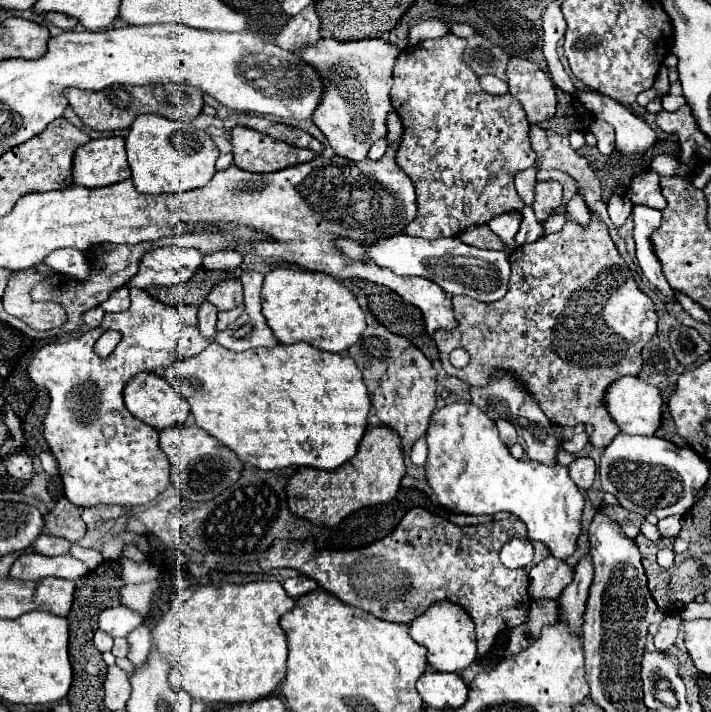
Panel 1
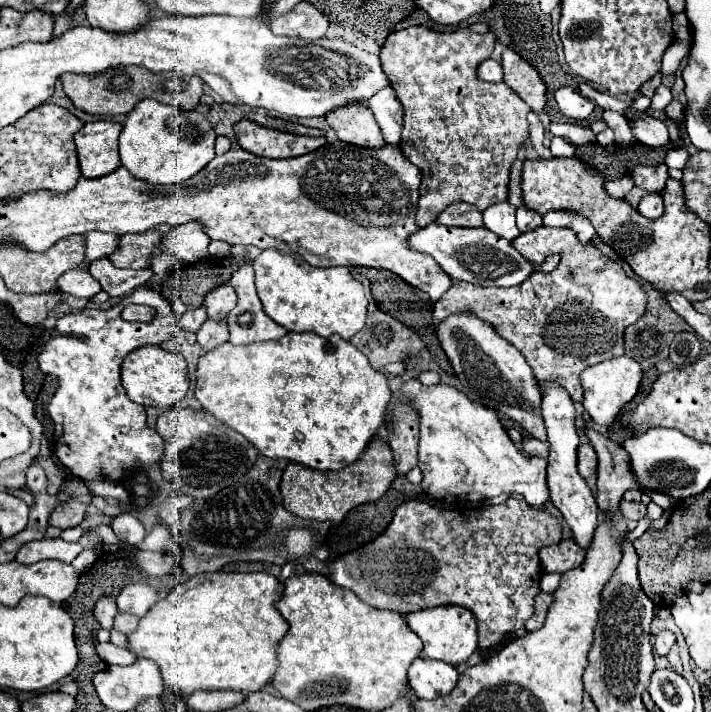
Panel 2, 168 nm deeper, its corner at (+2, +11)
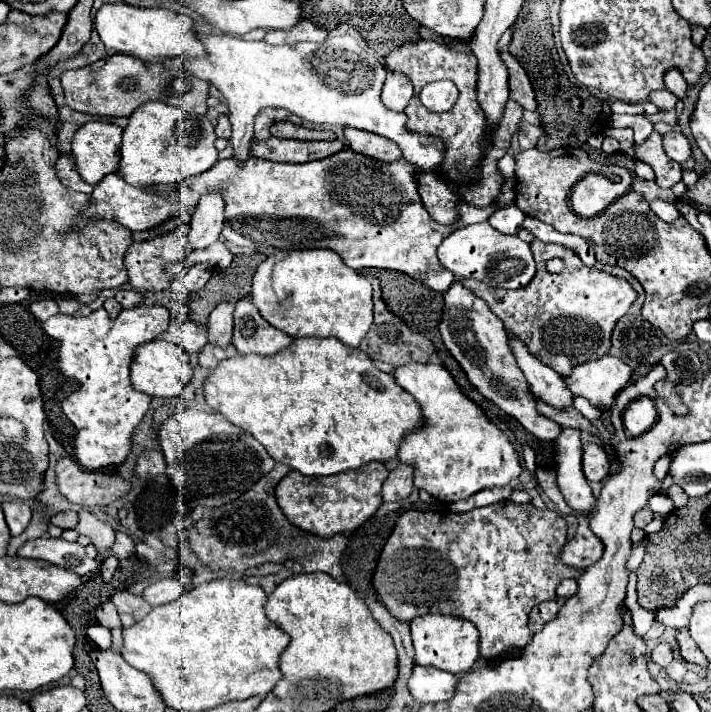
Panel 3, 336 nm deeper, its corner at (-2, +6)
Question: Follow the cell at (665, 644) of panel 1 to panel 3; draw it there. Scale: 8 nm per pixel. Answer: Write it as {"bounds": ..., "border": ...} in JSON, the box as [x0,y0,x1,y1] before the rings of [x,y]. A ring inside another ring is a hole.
{"bounds":[650,643,672,667],"border":[[[660,643],[660,645],[656,645],[654,649],[652,649],[652,653],[650,653],[650,659],[656,663],[656,665],[660,665],[660,667],[668,667],[670,663],[672,663],[672,649],[666,645],[666,643]]]}

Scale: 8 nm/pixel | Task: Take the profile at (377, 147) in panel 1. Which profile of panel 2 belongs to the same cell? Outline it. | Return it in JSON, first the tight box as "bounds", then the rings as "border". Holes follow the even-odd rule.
{"bounds":[368,88,402,144],"border":[[[384,88],[378,94],[374,94],[368,100],[368,106],[376,118],[378,128],[382,130],[382,136],[386,140],[386,144],[398,144],[400,142],[400,134],[402,134],[402,106],[396,100],[396,94],[392,92],[392,88]]]}

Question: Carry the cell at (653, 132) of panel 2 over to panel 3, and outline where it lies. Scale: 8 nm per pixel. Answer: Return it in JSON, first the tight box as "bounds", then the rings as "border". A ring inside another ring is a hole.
{"bounds":[664,133,692,163],"border":[[[666,133],[664,135],[664,149],[670,159],[676,163],[686,163],[692,157],[692,145],[682,133]]]}

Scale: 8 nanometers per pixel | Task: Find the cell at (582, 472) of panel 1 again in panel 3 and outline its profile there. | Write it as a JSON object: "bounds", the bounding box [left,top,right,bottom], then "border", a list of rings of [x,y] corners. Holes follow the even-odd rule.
{"bounds":[582,445,610,481],"border":[[[582,445],[582,471],[588,481],[604,481],[610,473],[610,457],[602,445]]]}

